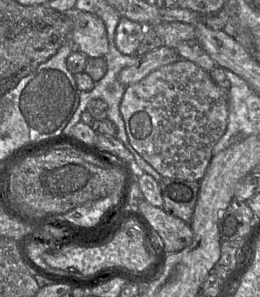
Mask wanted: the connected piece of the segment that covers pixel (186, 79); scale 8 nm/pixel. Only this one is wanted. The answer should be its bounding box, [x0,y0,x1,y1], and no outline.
[120,59,227,182]

